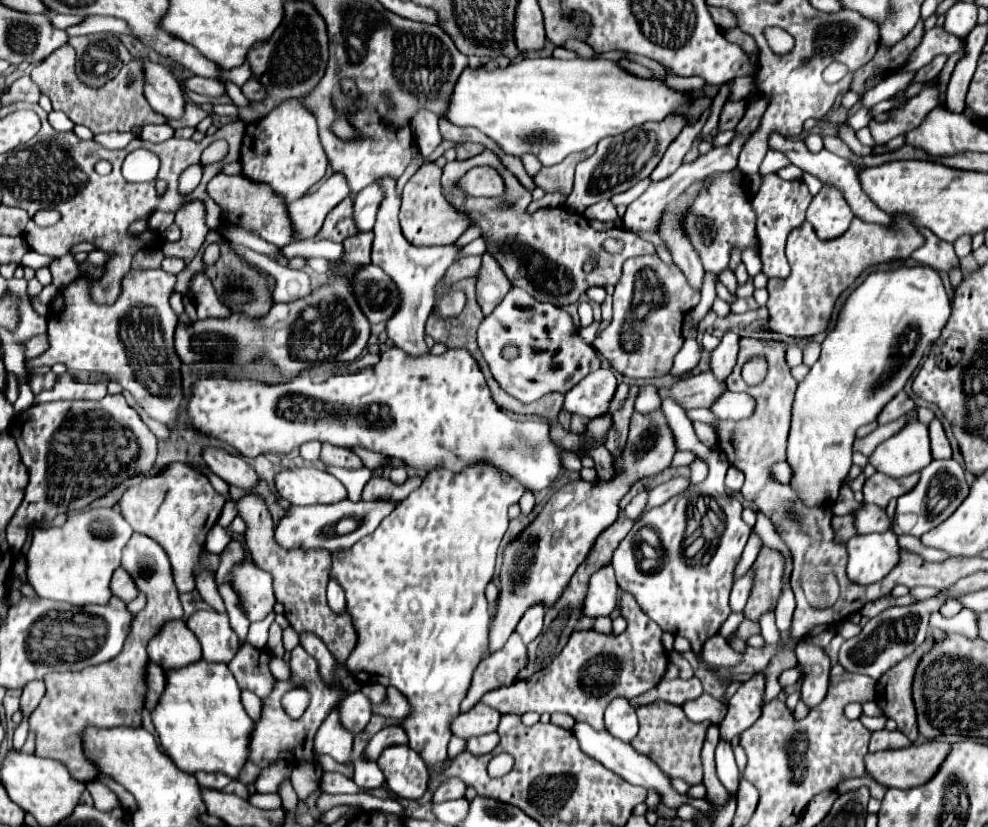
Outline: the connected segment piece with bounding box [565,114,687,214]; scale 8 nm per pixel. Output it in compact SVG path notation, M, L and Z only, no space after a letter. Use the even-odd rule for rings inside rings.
M673 114L673 116L667 116L667 120L663 120L663 122L643 124L641 128L631 128L631 132L625 132L623 136L611 136L611 138L601 140L597 144L595 154L577 164L575 186L565 202L565 208L569 206L571 212L583 214L583 210L587 206L591 206L599 200L609 200L611 196L621 194L621 192L629 190L633 184L637 184L639 180L647 178L655 170L659 160L663 158L667 146L685 128L685 124L687 124L685 116Z

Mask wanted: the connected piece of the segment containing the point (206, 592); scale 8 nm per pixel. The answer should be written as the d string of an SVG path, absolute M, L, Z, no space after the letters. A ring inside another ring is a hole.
M199 572L197 576L197 592L203 596L203 600L217 612L225 612L225 604L217 592L217 584L213 580L213 574Z

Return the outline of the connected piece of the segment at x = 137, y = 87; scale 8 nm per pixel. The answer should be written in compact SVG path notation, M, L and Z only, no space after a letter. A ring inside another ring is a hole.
M65 44L63 48L55 50L47 56L41 64L37 64L31 72L33 82L39 86L43 94L47 94L53 102L55 110L65 112L75 124L89 126L93 134L101 132L129 132L133 126L145 124L163 124L165 118L159 116L143 96L143 68L139 60L131 60L121 68L121 72L109 80L103 88L95 90L79 82L75 74L75 50Z

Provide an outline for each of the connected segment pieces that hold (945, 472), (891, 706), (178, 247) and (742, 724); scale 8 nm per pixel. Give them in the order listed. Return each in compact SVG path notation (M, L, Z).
M953 458L933 460L929 466L925 466L921 470L919 484L911 492L907 492L899 498L899 506L895 508L895 518L893 518L895 536L911 534L911 536L921 538L925 532L929 532L931 528L935 528L937 524L947 520L957 510L957 506L967 498L967 494L969 494L969 486L965 482L963 466Z
M927 636L923 646L915 650L915 656L907 656L907 660L901 660L893 668L889 668L877 680L875 688L875 702L881 706L887 718L893 718L897 722L897 730L901 730L911 742L915 742L919 736L915 706L911 698L911 682L919 658L925 650L929 650L931 644L931 636Z
M191 202L191 204L183 206L183 210L177 212L177 216L175 216L175 224L181 230L181 240L175 244L165 244L163 254L181 258L181 260L185 260L185 264L189 264L195 258L195 254L201 250L205 236L209 232L209 228L205 224L203 204Z
M755 674L741 688L731 696L727 706L727 716L721 722L721 732L727 740L745 732L761 716L761 702L763 702L763 674Z

